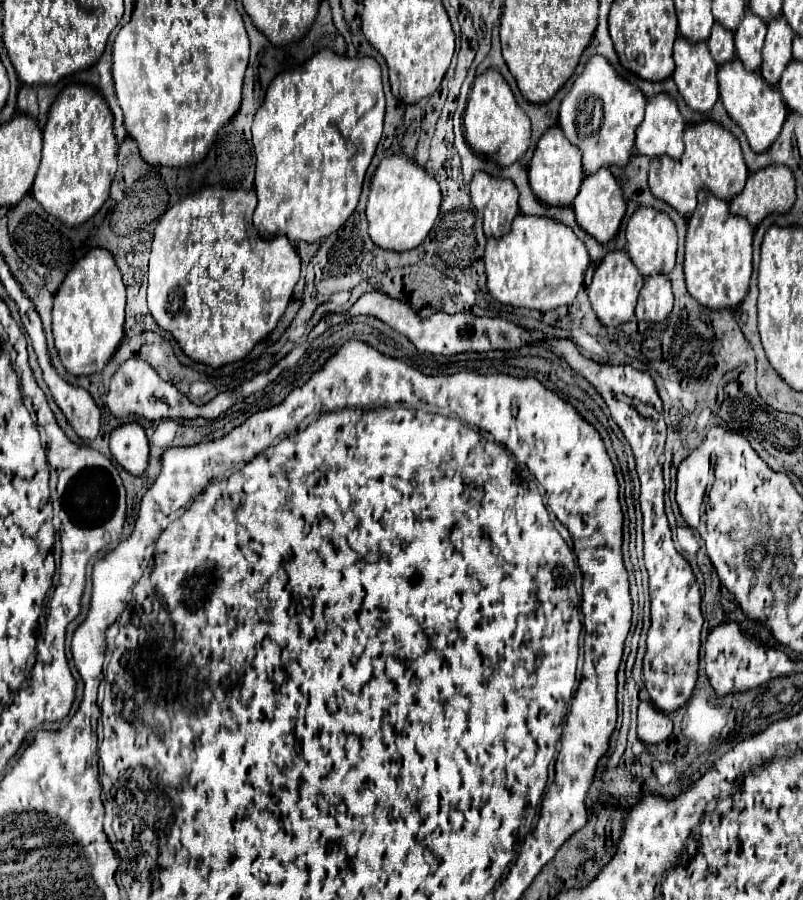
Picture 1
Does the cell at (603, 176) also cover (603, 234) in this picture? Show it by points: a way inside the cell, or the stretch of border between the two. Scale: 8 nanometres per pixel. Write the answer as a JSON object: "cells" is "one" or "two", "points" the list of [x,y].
{"cells":"one","points":[[595,221]]}

